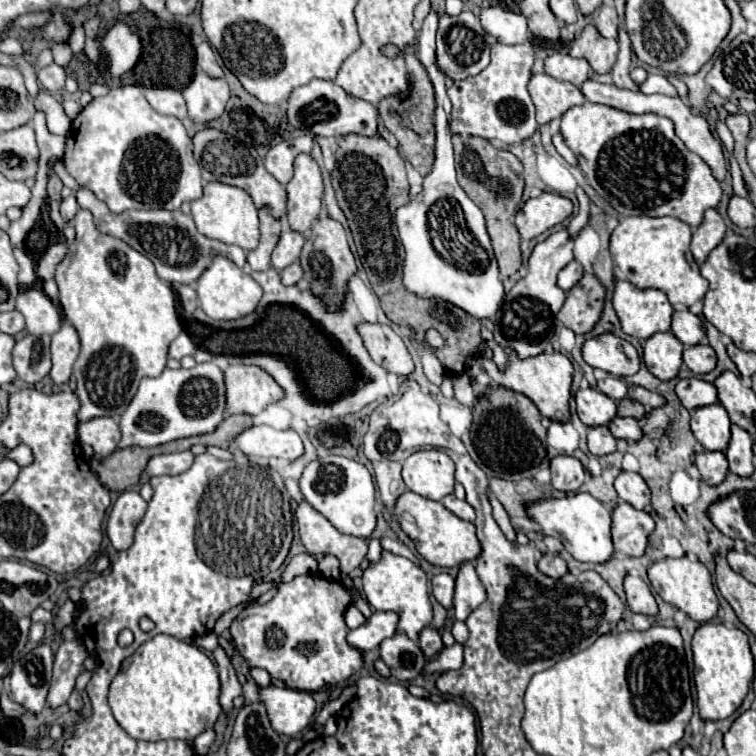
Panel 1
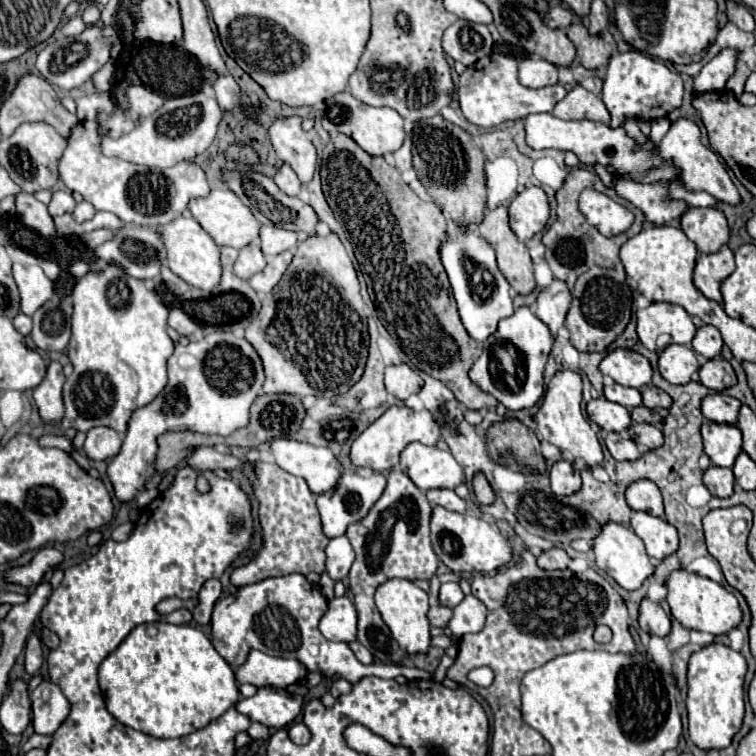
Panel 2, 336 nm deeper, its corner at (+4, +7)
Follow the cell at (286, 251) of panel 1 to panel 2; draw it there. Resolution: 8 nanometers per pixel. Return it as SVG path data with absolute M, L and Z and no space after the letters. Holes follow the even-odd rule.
M273 225L261 227L261 249L265 255L279 255L297 245L297 233Z

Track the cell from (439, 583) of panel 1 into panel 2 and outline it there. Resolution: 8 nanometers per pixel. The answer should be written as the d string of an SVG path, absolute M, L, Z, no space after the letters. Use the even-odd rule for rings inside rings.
M443 583L441 589L439 589L439 601L445 605L445 607L455 607L457 603L461 603L463 599L463 591L459 589L457 583Z

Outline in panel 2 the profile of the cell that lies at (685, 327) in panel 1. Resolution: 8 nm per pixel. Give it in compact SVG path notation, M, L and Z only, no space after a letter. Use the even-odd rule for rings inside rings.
M701 325L691 341L691 347L695 349L695 353L699 353L705 359L713 359L721 353L723 347L723 339L721 333L713 327L713 325Z

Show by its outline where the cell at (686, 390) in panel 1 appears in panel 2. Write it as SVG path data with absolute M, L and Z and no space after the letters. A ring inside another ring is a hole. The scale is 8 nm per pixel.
M711 393L703 399L701 413L709 421L733 425L737 421L739 407L741 407L741 401L735 397L729 397L725 393Z

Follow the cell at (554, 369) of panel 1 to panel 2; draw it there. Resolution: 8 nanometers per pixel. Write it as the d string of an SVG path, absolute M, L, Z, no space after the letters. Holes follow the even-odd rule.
M563 369L555 373L551 383L547 385L543 403L539 405L539 411L535 415L537 437L553 443L561 451L569 451L575 459L581 457L587 465L597 465L603 461L603 451L595 431L589 427L589 421L581 413L581 391L583 391L583 381L579 373L571 369Z

